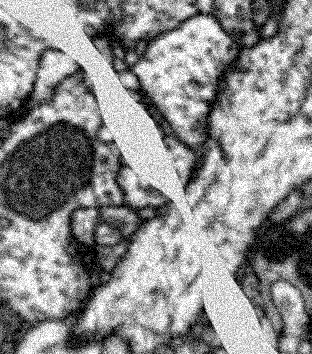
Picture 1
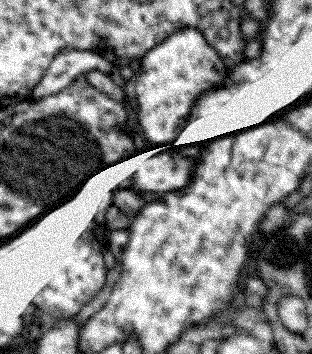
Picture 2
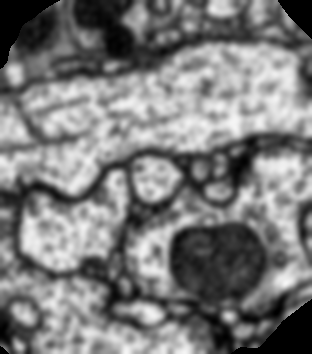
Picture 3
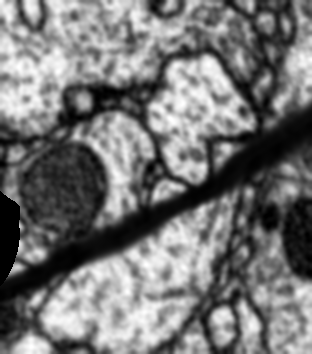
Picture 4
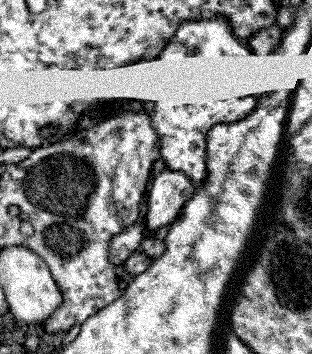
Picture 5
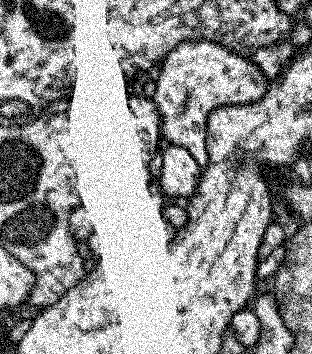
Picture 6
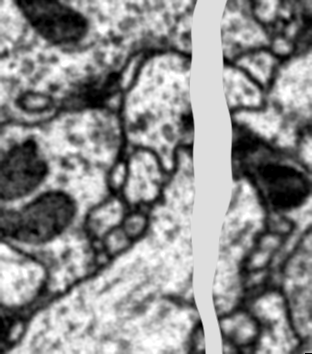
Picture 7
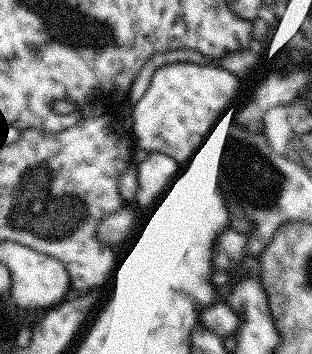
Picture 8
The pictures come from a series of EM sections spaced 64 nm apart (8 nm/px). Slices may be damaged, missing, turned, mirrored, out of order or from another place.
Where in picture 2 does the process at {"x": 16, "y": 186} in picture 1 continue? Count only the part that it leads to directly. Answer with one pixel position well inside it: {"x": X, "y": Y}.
{"x": 27, "y": 180}

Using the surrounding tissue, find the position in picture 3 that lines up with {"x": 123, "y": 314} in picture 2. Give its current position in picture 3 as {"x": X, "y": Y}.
{"x": 283, "y": 110}

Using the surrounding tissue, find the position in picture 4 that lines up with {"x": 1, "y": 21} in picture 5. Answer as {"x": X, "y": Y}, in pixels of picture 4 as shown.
{"x": 1, "y": 38}

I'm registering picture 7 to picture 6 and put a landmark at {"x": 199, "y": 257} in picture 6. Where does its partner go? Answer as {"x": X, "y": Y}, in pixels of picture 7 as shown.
{"x": 153, "y": 264}

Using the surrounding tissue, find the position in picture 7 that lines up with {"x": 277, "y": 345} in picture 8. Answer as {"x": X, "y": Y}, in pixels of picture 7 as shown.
{"x": 295, "y": 345}

